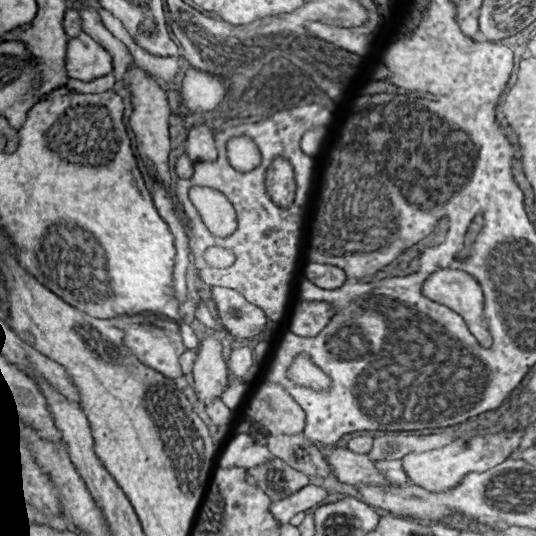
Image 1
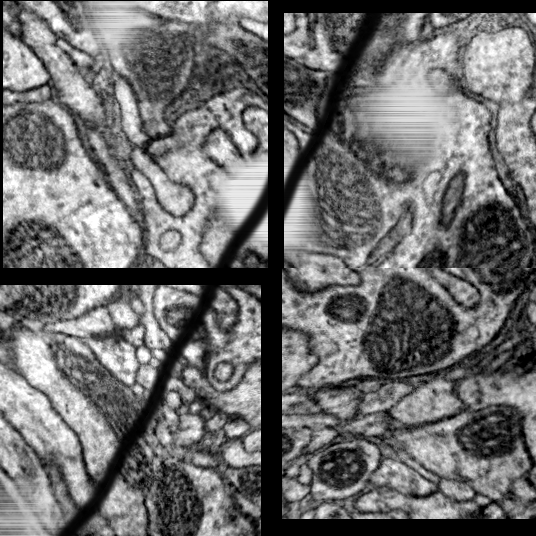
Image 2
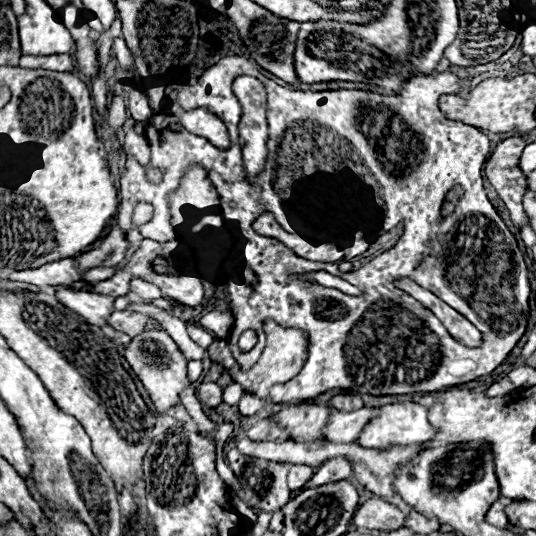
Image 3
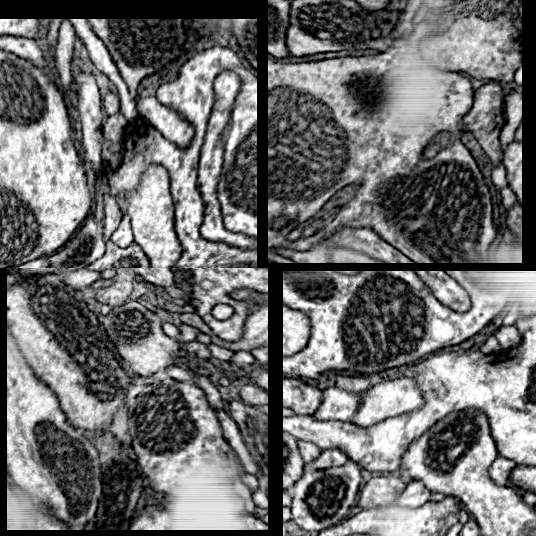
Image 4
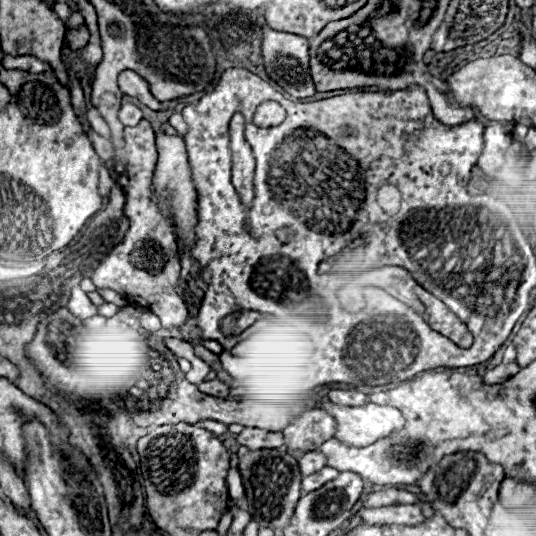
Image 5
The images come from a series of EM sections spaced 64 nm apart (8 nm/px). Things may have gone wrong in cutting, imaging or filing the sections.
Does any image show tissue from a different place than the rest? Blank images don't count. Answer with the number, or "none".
none

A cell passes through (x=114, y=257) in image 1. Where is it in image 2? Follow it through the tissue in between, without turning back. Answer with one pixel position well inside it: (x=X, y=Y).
(x=33, y=213)

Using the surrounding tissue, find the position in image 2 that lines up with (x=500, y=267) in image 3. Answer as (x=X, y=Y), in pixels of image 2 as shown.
(x=510, y=257)

